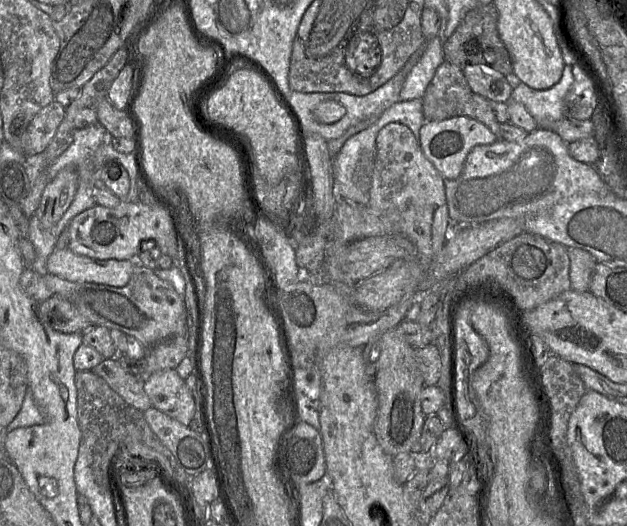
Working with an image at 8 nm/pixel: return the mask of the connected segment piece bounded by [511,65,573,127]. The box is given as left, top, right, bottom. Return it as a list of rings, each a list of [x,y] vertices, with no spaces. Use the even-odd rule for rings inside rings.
[[[565,65],[562,77],[549,89],[535,90],[523,82],[512,90],[511,99],[523,104],[538,124],[541,120],[561,120],[564,99],[573,83],[573,65]]]

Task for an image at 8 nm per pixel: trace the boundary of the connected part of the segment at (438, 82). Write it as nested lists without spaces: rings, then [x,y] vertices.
[[[444,61],[438,67],[422,98],[425,120],[442,121],[461,114],[462,104],[472,93],[463,70]]]

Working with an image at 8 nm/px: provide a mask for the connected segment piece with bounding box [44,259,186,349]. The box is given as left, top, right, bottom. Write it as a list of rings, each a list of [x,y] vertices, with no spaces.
[[[137,259],[130,280],[124,287],[70,282],[49,273],[45,274],[44,280],[53,295],[68,300],[93,325],[120,330],[136,338],[147,349],[174,334],[185,334],[186,308],[183,297],[171,283],[137,263]]]

